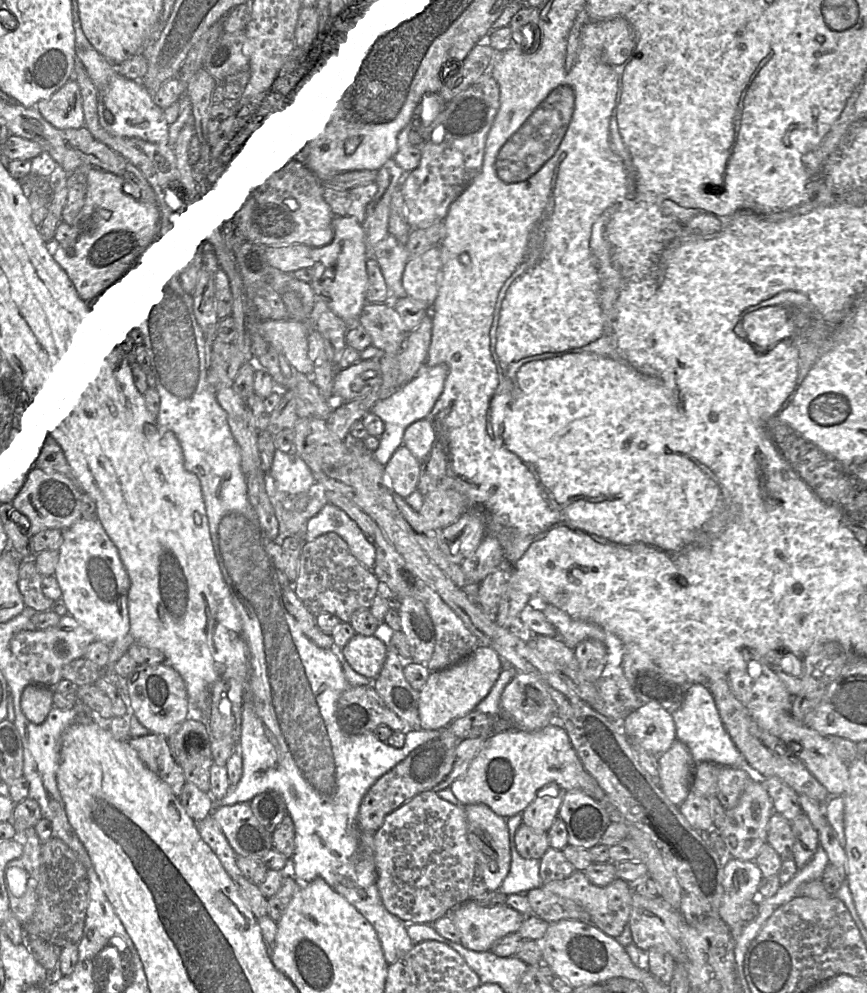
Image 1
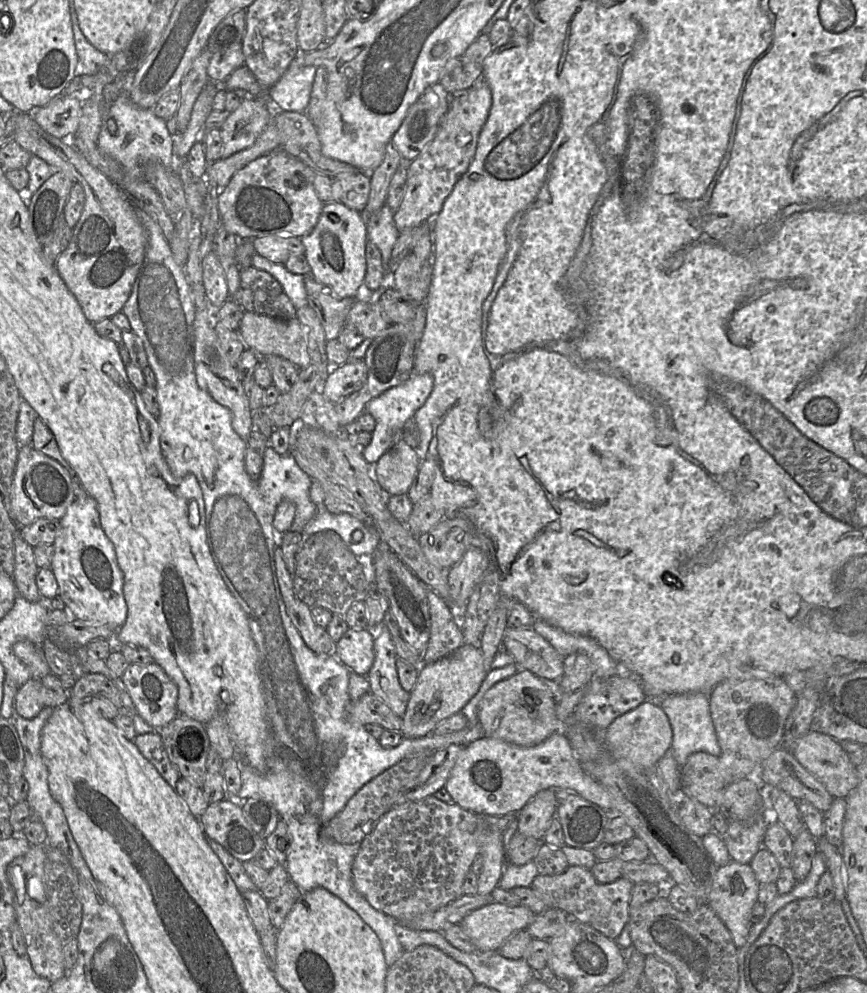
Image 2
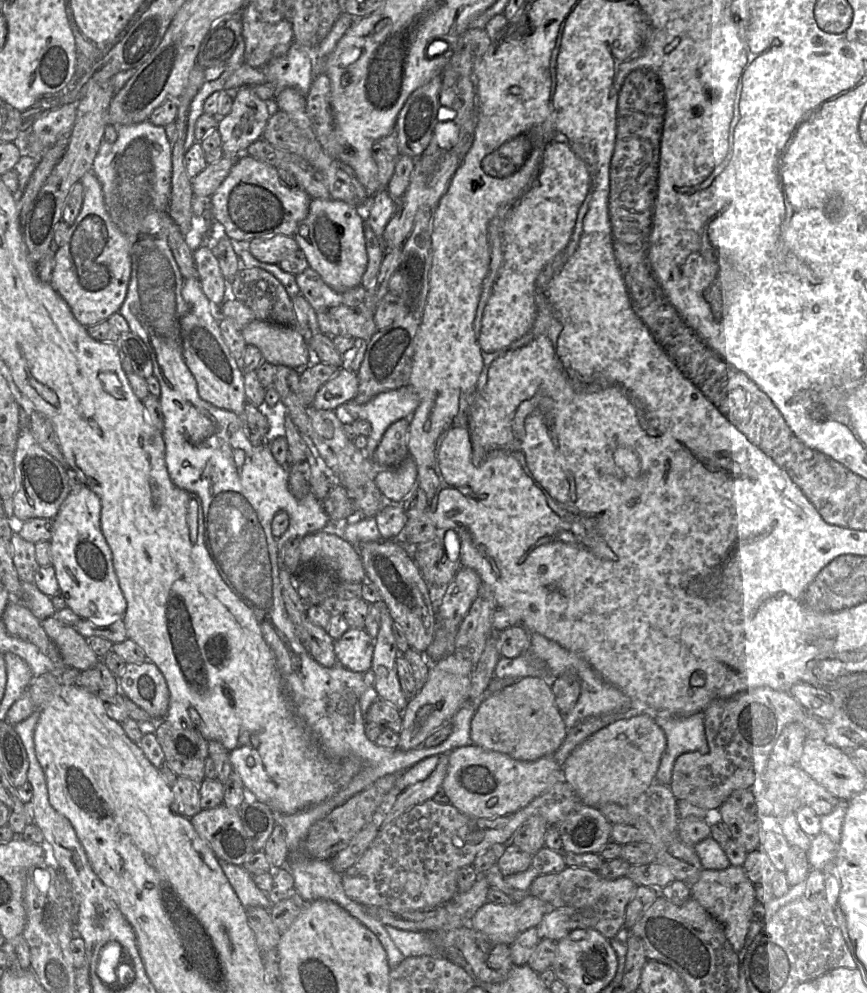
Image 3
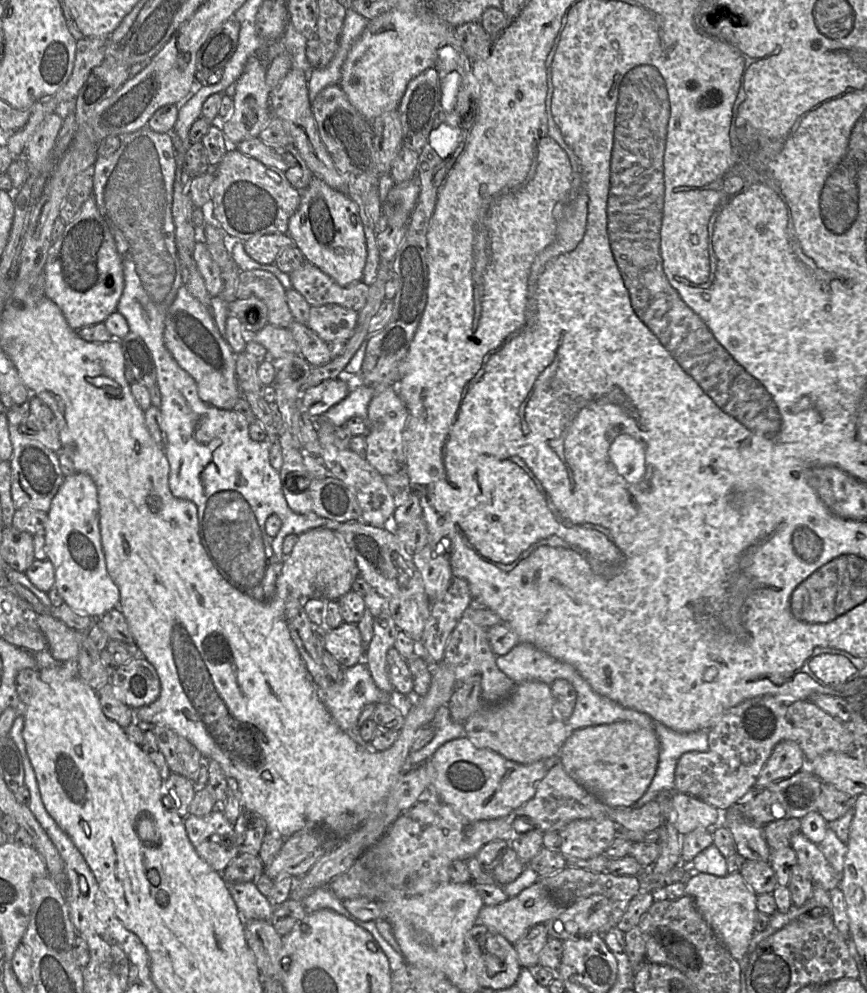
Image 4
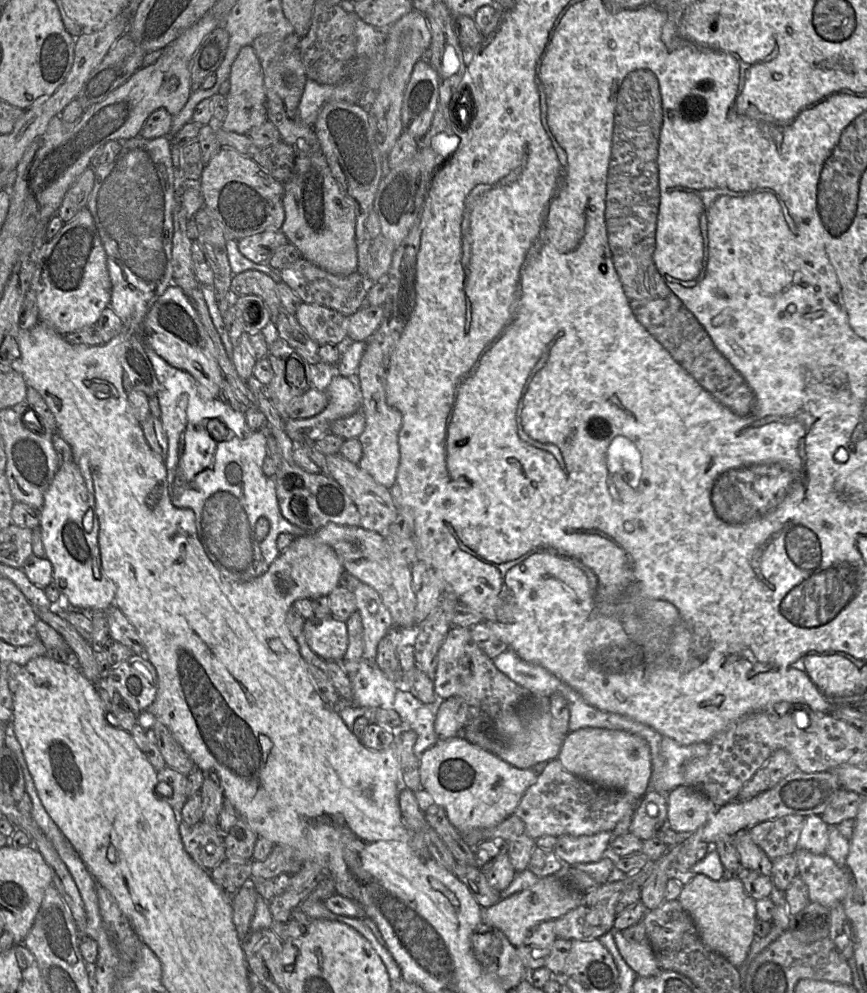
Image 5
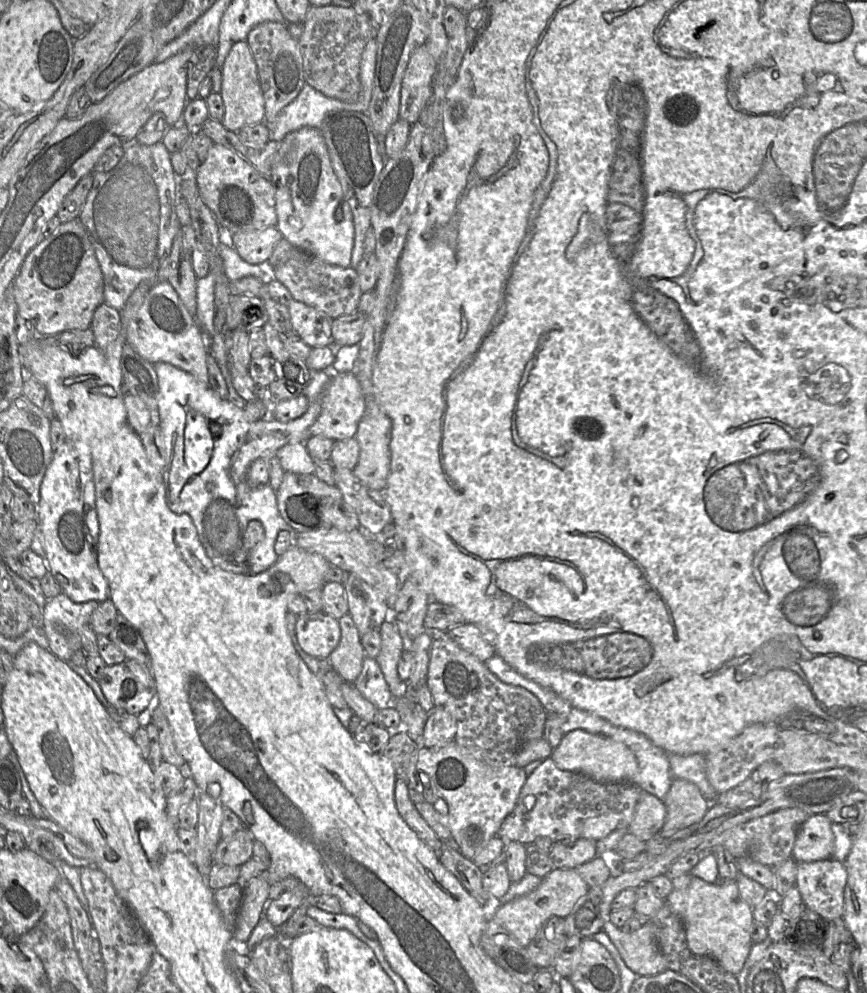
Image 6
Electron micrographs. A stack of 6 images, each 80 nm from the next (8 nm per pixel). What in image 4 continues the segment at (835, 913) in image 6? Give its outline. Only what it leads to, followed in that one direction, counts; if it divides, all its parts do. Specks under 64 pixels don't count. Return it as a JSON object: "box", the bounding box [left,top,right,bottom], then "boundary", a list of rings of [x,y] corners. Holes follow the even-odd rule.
{"box":[790,831,841,892],"boundary":[[[801,831],[792,836],[790,843],[797,863],[809,871],[814,887],[830,892],[840,885],[841,875],[833,869],[819,847]]]}

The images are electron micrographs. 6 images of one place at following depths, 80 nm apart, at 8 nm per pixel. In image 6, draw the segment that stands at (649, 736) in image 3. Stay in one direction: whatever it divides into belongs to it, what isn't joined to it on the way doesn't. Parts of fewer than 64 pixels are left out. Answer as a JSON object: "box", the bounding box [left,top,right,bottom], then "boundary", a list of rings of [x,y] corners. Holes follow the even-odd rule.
{"box":[550,729,639,782],"boundary":[[[577,729],[565,734],[550,758],[565,771],[583,773],[599,782],[633,782],[639,767],[635,754],[622,742]]]}

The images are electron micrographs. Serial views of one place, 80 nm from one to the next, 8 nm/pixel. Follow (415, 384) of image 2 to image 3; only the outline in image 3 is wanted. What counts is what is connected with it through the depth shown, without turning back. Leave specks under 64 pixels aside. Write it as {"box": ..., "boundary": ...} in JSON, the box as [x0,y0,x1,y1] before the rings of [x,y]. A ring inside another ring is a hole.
{"box":[335,384,418,462],"boundary":[[[407,384],[379,393],[362,405],[351,400],[339,406],[335,412],[343,419],[362,418],[370,422],[371,433],[367,436],[368,443],[363,453],[372,462],[375,450],[386,429],[400,419],[410,418],[418,405],[418,394]]]}

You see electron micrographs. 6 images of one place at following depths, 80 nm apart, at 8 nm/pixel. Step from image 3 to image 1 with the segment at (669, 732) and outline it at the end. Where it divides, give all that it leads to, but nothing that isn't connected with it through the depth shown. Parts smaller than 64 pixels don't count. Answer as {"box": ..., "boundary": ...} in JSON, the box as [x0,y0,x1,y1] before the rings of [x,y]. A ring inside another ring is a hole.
{"box":[672,684,746,767],"boundary":[[[705,684],[689,685],[681,706],[672,712],[677,740],[689,748],[694,763],[703,761],[721,766],[746,767],[745,758],[725,729],[713,695]]]}

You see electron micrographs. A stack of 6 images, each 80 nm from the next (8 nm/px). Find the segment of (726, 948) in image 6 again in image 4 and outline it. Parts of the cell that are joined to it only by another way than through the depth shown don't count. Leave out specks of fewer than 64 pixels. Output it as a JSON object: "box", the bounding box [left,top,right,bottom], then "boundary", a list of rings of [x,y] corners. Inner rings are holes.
{"box":[685,873,757,961],"boundary":[[[691,873],[685,881],[685,894],[690,896],[704,920],[731,956],[740,961],[748,950],[754,933],[757,895],[750,889],[742,875],[727,874],[723,877],[707,873]]]}

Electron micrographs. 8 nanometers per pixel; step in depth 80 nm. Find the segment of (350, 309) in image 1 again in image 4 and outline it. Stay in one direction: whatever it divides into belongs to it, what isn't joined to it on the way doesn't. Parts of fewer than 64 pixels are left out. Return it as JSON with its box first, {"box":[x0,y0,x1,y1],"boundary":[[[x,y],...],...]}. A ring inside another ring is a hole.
{"box":[287,177,367,286],"boundary":[[[314,177],[302,192],[297,211],[289,219],[287,234],[308,262],[340,286],[362,280],[367,261],[367,244],[359,208],[349,196]]]}

